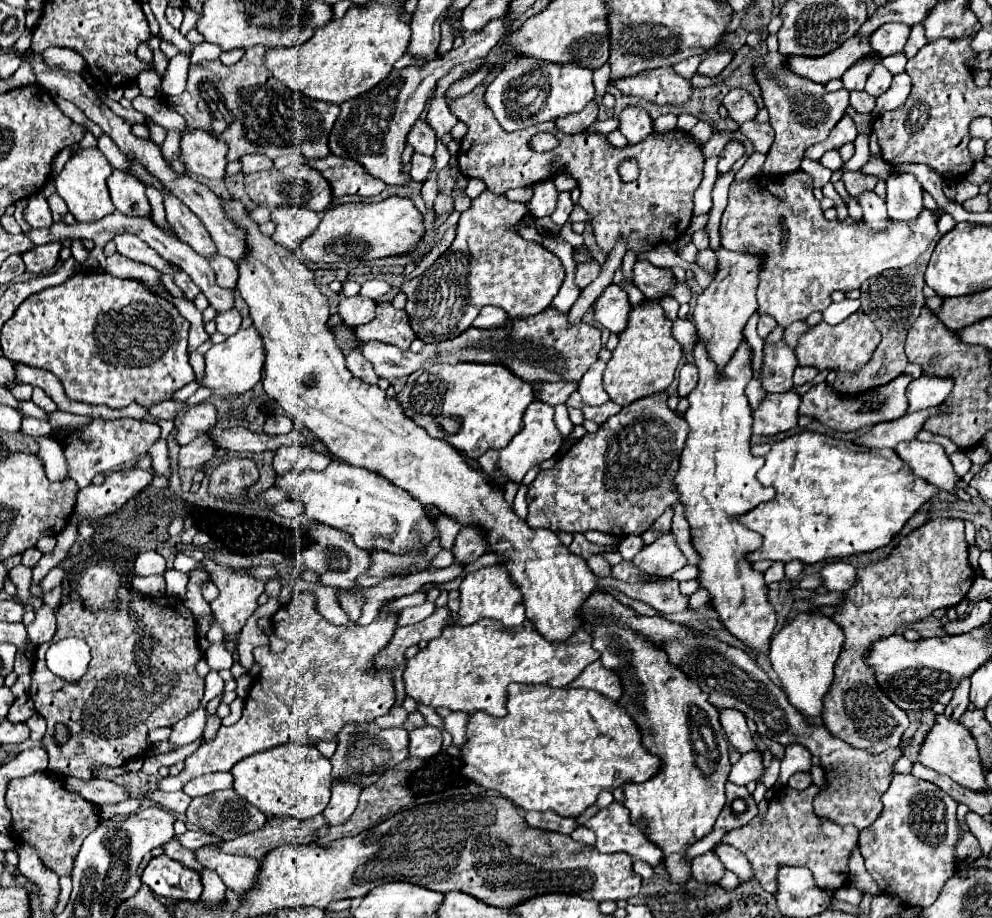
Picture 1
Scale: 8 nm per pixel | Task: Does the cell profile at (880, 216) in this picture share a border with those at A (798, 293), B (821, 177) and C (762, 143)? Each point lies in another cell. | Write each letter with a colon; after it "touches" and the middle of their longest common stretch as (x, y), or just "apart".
A: touches (875, 231)
B: apart
C: apart

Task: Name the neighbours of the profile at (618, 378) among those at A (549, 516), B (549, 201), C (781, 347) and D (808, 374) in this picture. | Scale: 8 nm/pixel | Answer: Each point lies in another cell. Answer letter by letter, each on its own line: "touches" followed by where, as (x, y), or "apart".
A: touches (643, 397)
B: apart
C: apart
D: apart

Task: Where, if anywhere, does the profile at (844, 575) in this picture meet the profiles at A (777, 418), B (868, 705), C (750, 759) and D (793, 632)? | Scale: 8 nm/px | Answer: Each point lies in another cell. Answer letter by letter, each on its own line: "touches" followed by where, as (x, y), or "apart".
A: apart
B: touches (854, 582)
C: apart
D: apart

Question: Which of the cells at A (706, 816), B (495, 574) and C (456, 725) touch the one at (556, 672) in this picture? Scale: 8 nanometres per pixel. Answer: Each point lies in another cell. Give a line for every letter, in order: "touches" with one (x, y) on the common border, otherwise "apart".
A: touches (592, 642)
B: touches (492, 619)
C: touches (461, 711)

